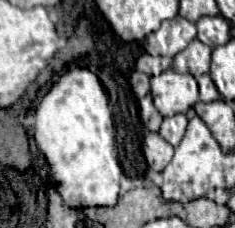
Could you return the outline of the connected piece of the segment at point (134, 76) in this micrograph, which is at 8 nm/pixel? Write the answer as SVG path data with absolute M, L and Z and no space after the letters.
M133 70L130 74L130 85L137 99L141 99L150 92L150 79L147 74Z

